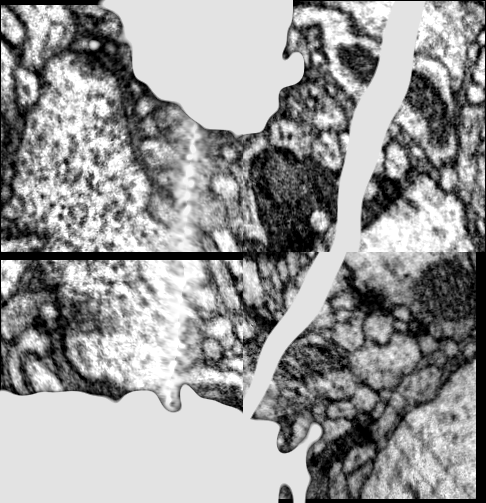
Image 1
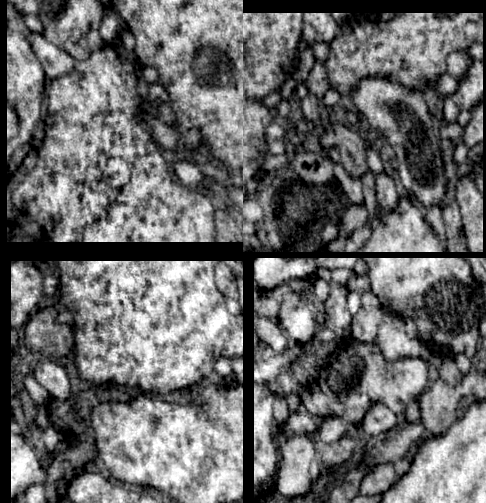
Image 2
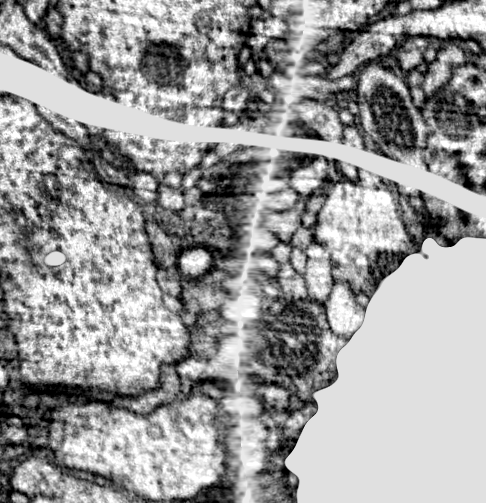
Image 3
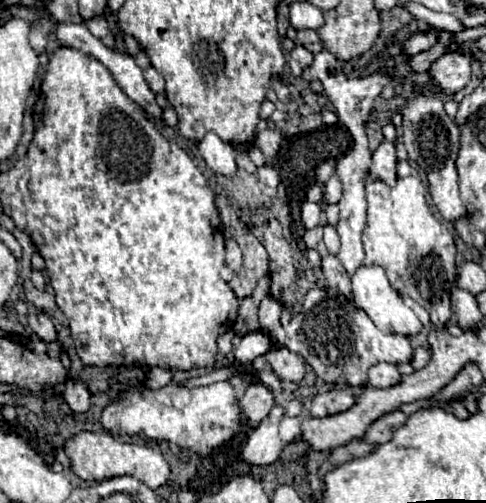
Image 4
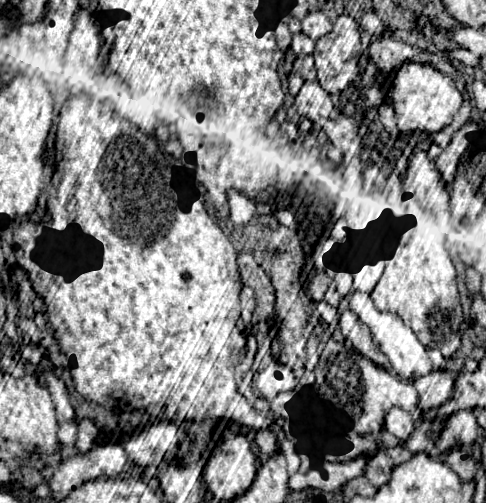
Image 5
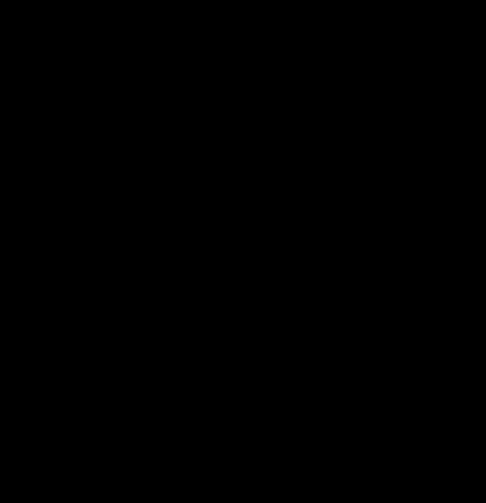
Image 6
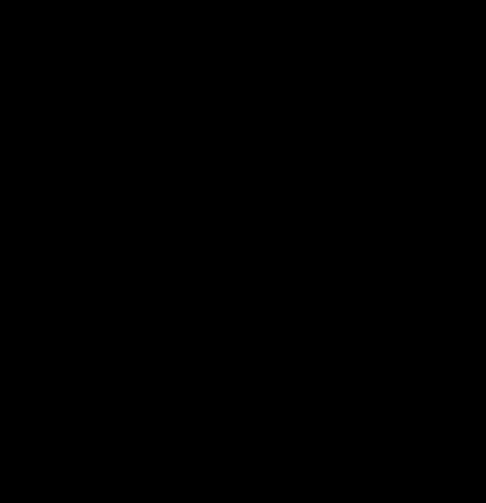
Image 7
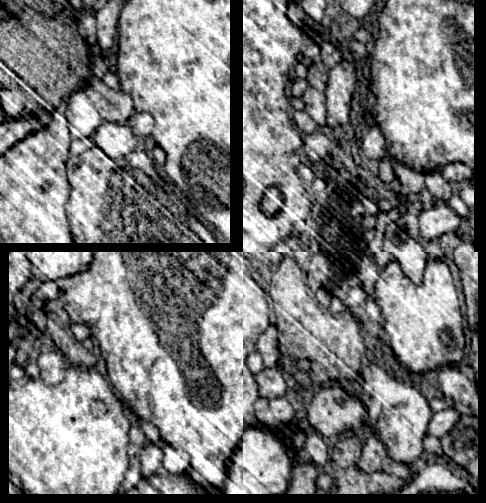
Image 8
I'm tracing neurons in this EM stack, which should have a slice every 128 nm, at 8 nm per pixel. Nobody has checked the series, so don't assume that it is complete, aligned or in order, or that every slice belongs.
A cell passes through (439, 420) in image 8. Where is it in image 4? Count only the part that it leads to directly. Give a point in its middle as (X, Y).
(384, 375)

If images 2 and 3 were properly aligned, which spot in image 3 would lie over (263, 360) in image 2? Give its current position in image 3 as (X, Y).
(206, 352)

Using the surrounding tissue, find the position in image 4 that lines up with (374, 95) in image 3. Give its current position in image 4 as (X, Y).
(416, 104)

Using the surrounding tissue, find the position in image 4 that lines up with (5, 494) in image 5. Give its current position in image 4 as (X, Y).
(10, 449)

